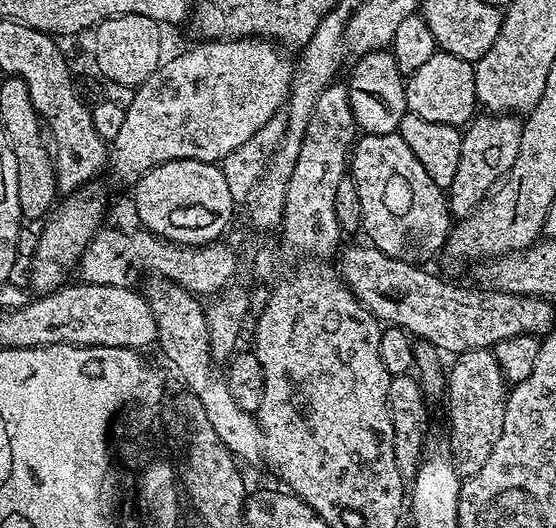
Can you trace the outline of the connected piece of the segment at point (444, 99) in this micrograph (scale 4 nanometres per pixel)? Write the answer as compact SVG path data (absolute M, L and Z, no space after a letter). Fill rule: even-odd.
M444 52L433 54L427 64L419 67L419 72L408 75L405 84L406 111L415 116L423 116L423 120L435 120L435 124L464 127L479 110L473 68L474 63L459 60L459 56Z

